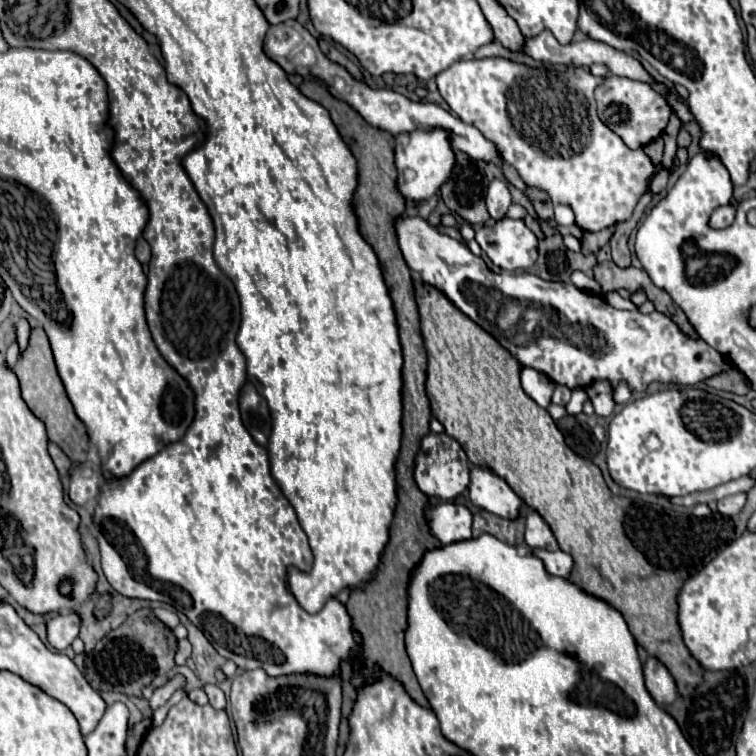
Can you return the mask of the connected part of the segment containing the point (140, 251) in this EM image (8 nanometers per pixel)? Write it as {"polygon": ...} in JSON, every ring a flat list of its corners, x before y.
{"polygon":[[138,238,136,240,136,258,140,260,140,264,148,264,148,260,150,260,150,246,148,246,148,242,144,240,144,238]]}

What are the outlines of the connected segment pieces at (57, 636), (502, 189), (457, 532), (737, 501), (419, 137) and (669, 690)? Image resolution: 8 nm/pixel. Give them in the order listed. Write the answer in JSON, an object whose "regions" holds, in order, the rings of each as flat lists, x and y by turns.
{"regions":[[[66,612,48,622,48,642,56,650,64,650,78,636,82,626,82,618,78,612]],[[492,180,486,189,486,206,494,220,502,220,510,206,510,190,502,180]],[[442,502,436,506,426,508,424,514,430,534,438,538,442,544,468,540,472,538,470,526,472,526,472,512,462,504]],[[734,494,734,496,726,496,722,500,718,500,718,512,724,516,734,516,742,510,746,502,746,494]],[[416,130,410,134,396,136,396,164,398,164,398,192,406,198,406,202,422,202,432,198,440,186,448,180,454,166,454,152,450,148,448,134,444,130,424,132]],[[648,656,646,664,644,664,644,680,646,680,646,688,648,688,650,696,654,698,654,702,658,706,672,704,676,700,678,690,676,690,674,678,670,676,666,666,658,658]]]}

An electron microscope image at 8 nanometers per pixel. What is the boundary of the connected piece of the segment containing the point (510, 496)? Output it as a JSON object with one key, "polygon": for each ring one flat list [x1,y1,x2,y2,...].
{"polygon":[[474,466,470,480,470,500,492,512,500,518,518,518,518,510,522,510,522,500,514,494,514,490,488,468]]}

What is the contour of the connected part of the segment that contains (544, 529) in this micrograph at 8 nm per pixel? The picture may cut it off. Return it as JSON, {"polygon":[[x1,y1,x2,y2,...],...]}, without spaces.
{"polygon":[[534,510,526,514,526,532,524,532,524,542,530,548,544,548,544,550,558,550,558,542,550,530,550,526,542,520,542,516]]}

